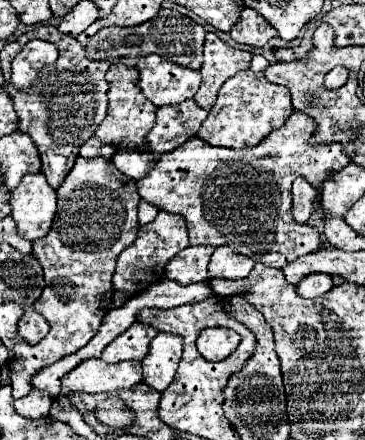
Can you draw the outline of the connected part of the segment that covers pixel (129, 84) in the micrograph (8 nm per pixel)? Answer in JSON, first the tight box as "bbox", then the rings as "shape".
{"bbox":[96,64,157,149],"shape":[[[112,64],[108,74],[106,74],[106,80],[110,84],[110,90],[108,90],[108,98],[110,98],[108,116],[98,126],[96,136],[102,142],[112,142],[112,146],[118,146],[118,148],[130,146],[130,148],[145,149],[145,137],[155,124],[157,107],[140,92],[138,70],[128,68],[124,64]]]}

